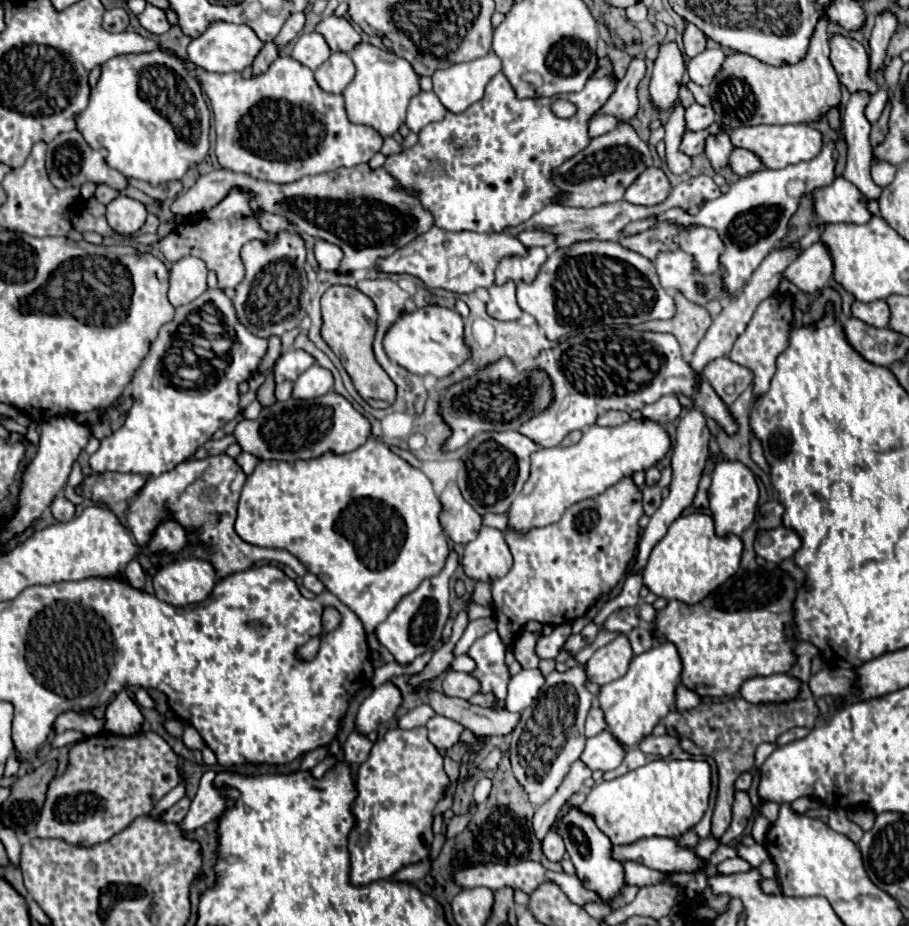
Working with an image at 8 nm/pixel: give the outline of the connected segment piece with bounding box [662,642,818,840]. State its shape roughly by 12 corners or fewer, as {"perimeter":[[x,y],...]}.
{"perimeter":[[810,642],[794,648],[796,698],[780,704],[702,702],[662,720],[718,764],[716,840],[732,822],[736,778],[762,742],[814,728]]}

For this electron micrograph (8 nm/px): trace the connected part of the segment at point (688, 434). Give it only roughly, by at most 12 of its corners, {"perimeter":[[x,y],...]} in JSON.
{"perimeter":[[692,408],[676,426],[670,496],[650,518],[632,570],[692,504],[710,432]]}

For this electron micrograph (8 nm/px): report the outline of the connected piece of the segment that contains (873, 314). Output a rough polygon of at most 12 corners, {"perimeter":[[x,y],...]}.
{"perimeter":[[856,300],[852,316],[874,328],[886,328],[890,312],[884,300]]}

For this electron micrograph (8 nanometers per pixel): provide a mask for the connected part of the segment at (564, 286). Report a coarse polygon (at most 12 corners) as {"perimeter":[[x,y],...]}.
{"perimeter":[[600,240],[554,250],[518,306],[548,340],[670,320],[650,260]]}

